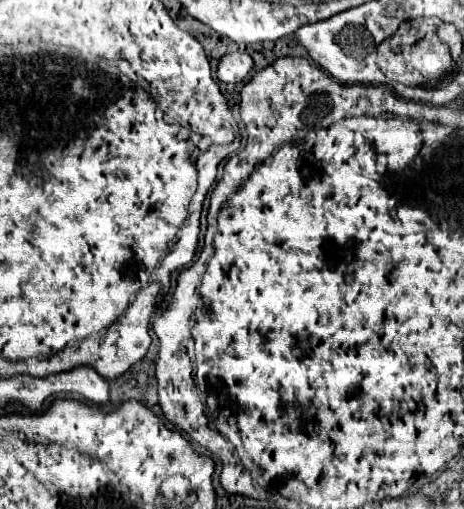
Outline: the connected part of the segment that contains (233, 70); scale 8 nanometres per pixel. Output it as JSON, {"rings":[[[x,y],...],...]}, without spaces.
{"rings":[[[237,52],[237,54],[225,54],[219,62],[219,70],[217,70],[217,78],[221,82],[227,84],[235,84],[245,80],[245,76],[251,72],[253,68],[253,58],[245,52]]]}

